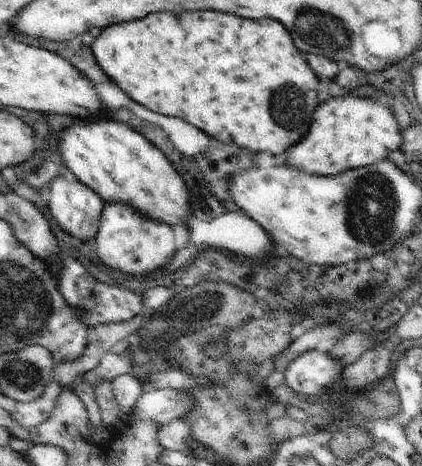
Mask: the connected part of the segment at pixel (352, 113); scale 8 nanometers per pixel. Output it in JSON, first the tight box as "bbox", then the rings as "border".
{"bbox":[284,94,402,176],"border":[[[346,94],[320,104],[304,141],[292,144],[284,152],[288,168],[317,176],[335,176],[348,170],[386,160],[402,143],[402,132],[392,112],[377,101]]]}

